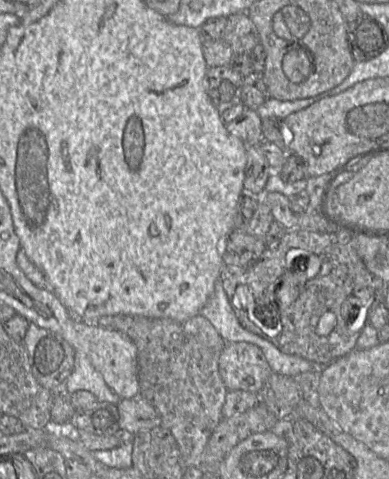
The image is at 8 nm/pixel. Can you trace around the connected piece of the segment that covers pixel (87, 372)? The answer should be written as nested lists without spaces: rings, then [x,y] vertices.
[[[75,351],[74,369],[65,383],[68,393],[87,390],[94,394],[99,402],[118,404],[122,399],[107,385],[101,373],[81,351]]]

